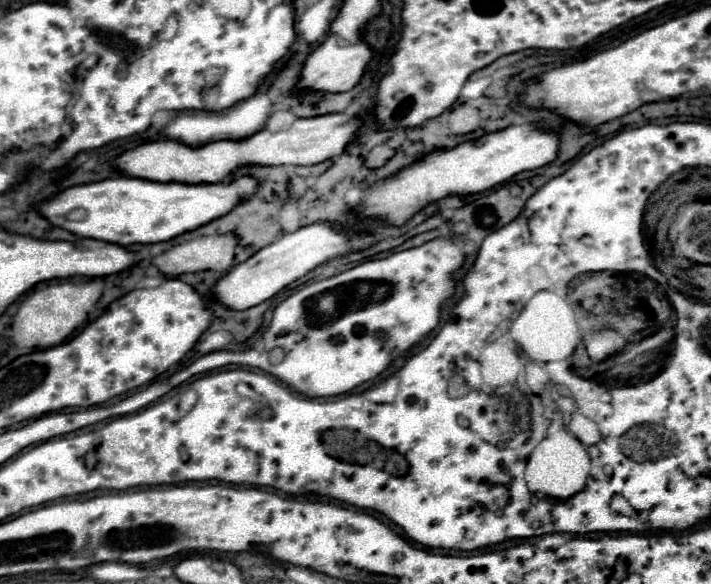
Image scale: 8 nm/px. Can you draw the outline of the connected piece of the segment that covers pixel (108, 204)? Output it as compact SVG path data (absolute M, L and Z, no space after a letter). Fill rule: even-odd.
M130 176L106 178L102 182L80 184L60 192L56 198L42 204L40 212L56 226L72 234L106 240L114 244L152 244L172 240L192 232L210 220L234 210L242 200L248 200L258 190L254 176L240 176L218 184L182 184L182 182L152 182ZM84 208L84 220L68 220L68 214Z

